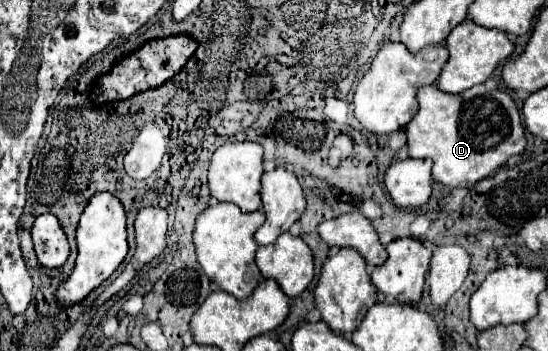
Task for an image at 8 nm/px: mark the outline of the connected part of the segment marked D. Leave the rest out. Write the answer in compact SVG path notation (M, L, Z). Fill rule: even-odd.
M479 84L459 94L447 94L435 86L417 90L419 110L405 126L409 158L431 158L433 180L449 188L473 188L475 182L493 174L507 158L525 148L521 114L509 94Z

